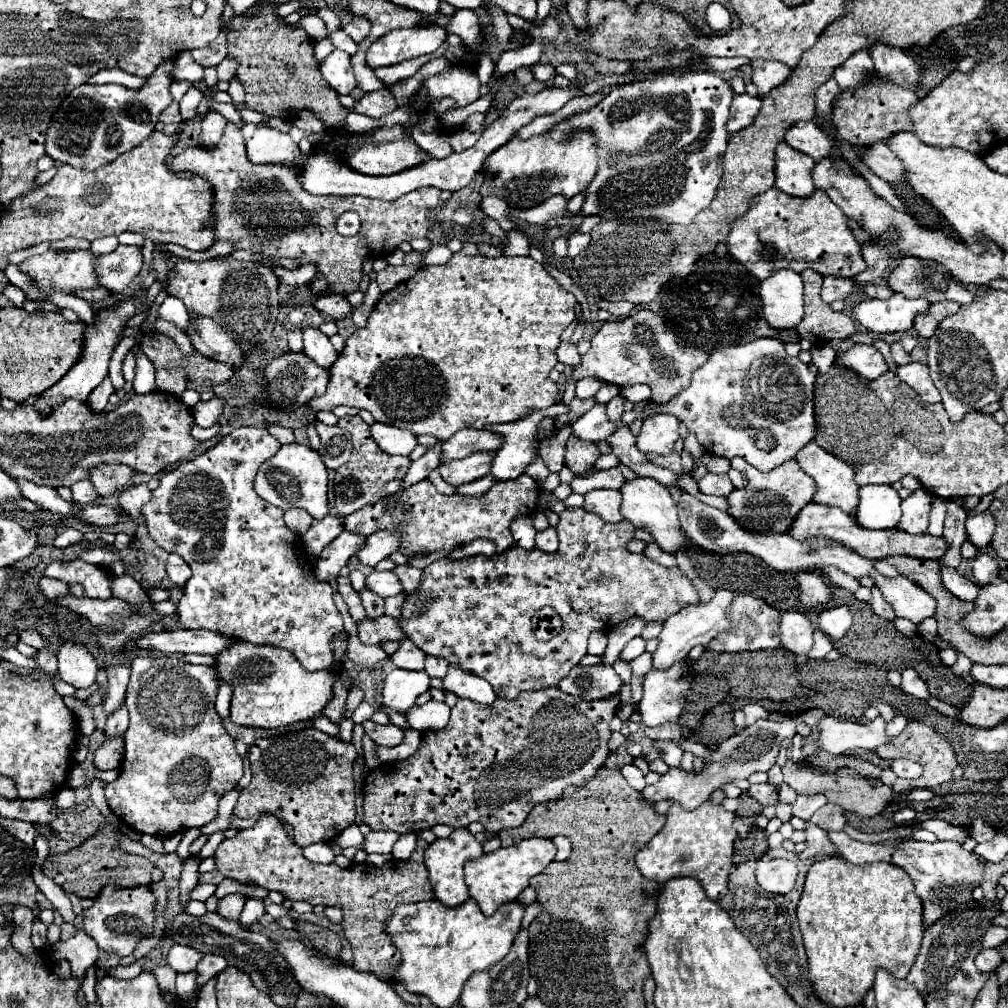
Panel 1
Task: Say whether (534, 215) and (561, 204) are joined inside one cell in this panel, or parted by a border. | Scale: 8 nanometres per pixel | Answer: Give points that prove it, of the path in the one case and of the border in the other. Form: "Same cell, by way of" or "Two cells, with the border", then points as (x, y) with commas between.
Same cell, by way of (547, 208)

